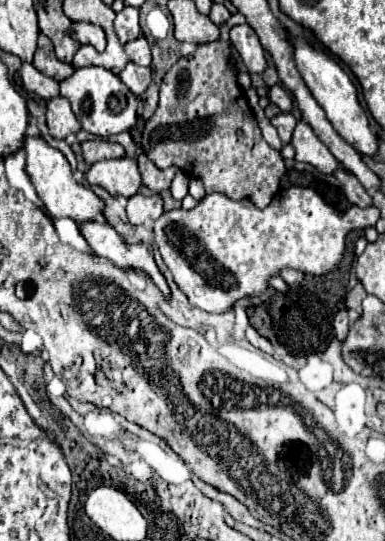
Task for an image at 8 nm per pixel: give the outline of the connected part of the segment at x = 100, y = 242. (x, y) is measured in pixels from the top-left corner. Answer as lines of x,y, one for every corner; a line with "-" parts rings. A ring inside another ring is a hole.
90,220
84,224
80,222
78,228
94,254
108,258
120,268
138,268
148,272
154,284
168,296
168,284
154,264
150,244
126,244
110,224
98,220

